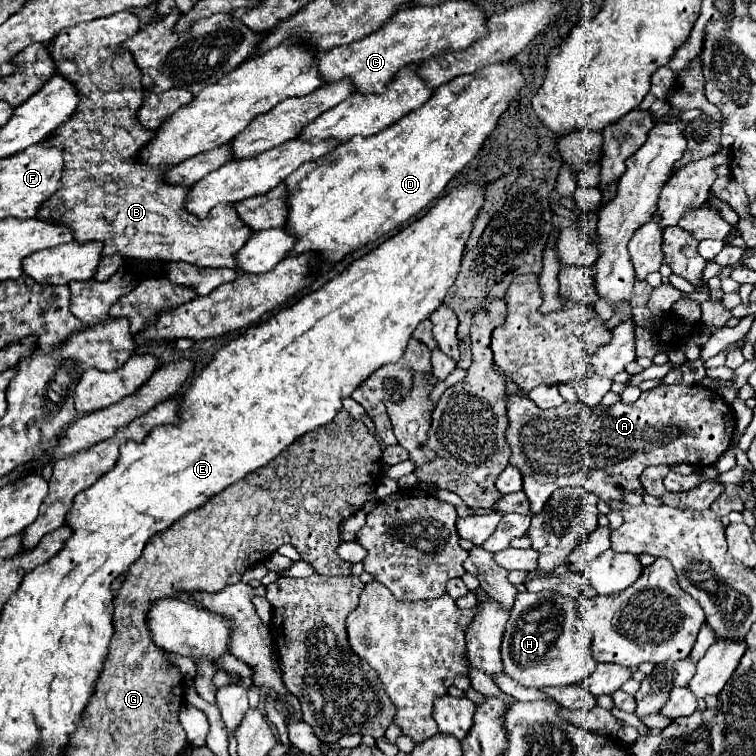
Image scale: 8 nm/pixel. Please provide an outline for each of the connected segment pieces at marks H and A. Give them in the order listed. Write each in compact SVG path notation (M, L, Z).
M554 591L518 593L502 637L504 671L524 687L552 687L582 683L596 661L592 657L592 633L584 629L576 599Z
M658 385L652 391L644 391L636 403L616 403L610 407L588 407L582 401L564 403L554 409L540 409L528 397L508 395L508 419L510 427L506 439L512 449L510 463L522 471L524 493L530 501L530 515L540 513L548 497L558 487L586 487L592 489L602 501L622 501L624 491L642 495L640 473L650 465L678 465L690 463L698 467L714 465L718 457L728 449L734 435L734 413L722 401L716 391L698 385Z

